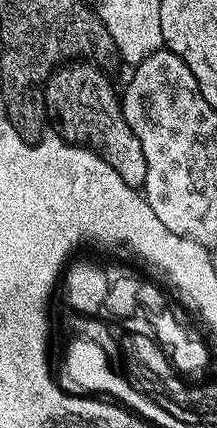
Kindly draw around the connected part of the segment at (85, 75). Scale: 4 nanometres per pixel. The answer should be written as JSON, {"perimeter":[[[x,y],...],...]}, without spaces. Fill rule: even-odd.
{"perimeter":[[[73,59],[53,71],[44,85],[44,108],[56,120],[59,136],[69,143],[86,145],[93,149],[122,179],[133,187],[143,186],[146,179],[146,154],[142,152],[142,143],[138,143],[138,135],[130,131],[130,123],[124,118],[124,106],[118,89],[112,86],[112,81],[103,73],[99,64],[88,59]]]}

